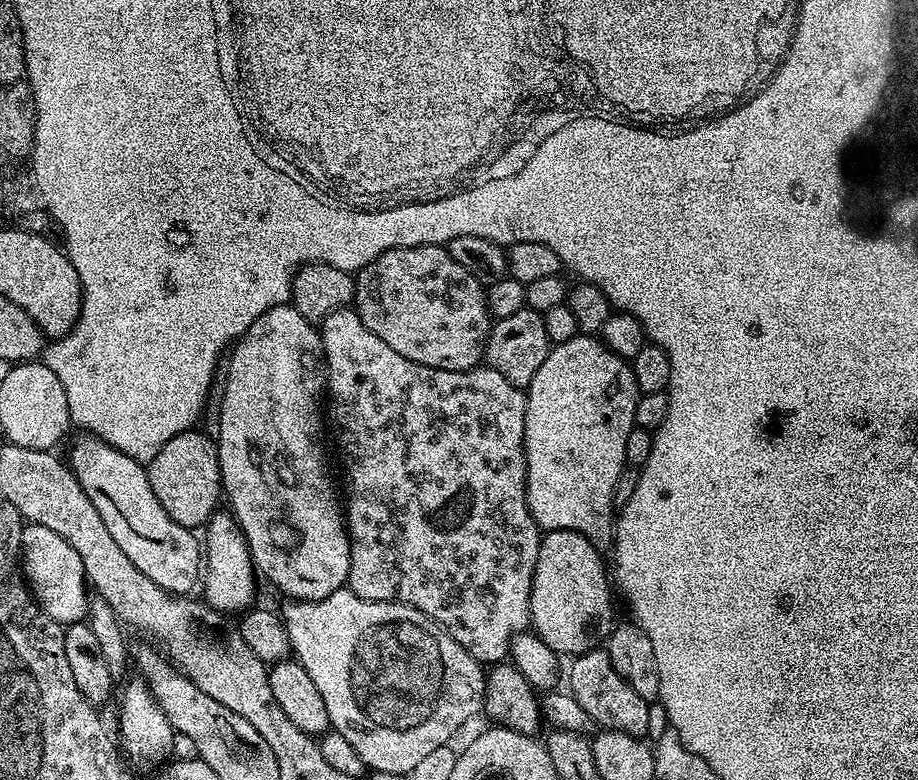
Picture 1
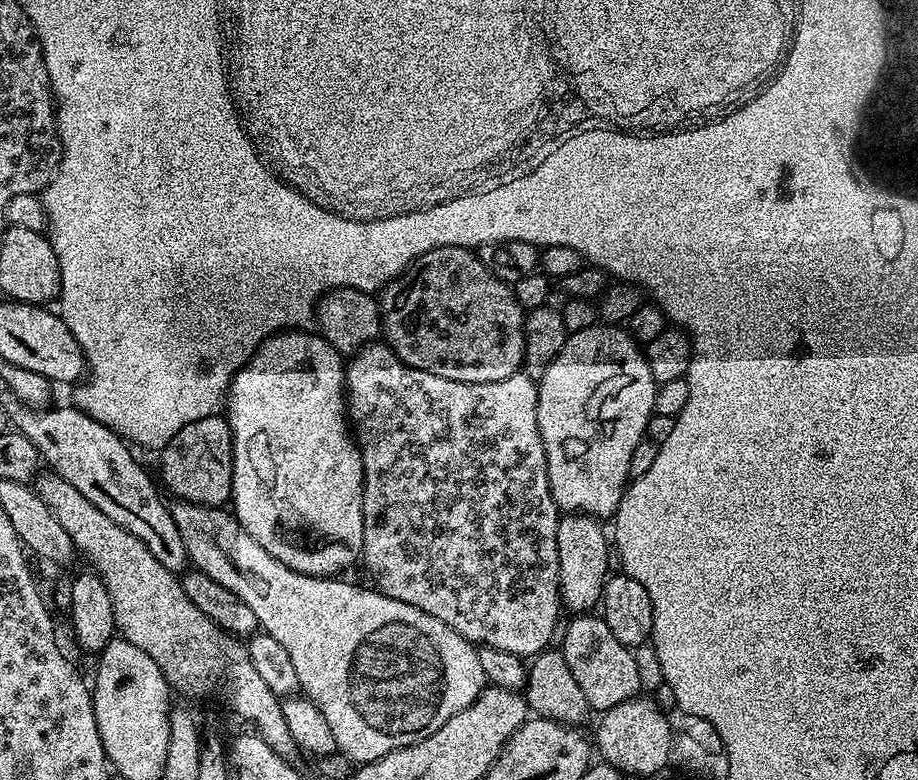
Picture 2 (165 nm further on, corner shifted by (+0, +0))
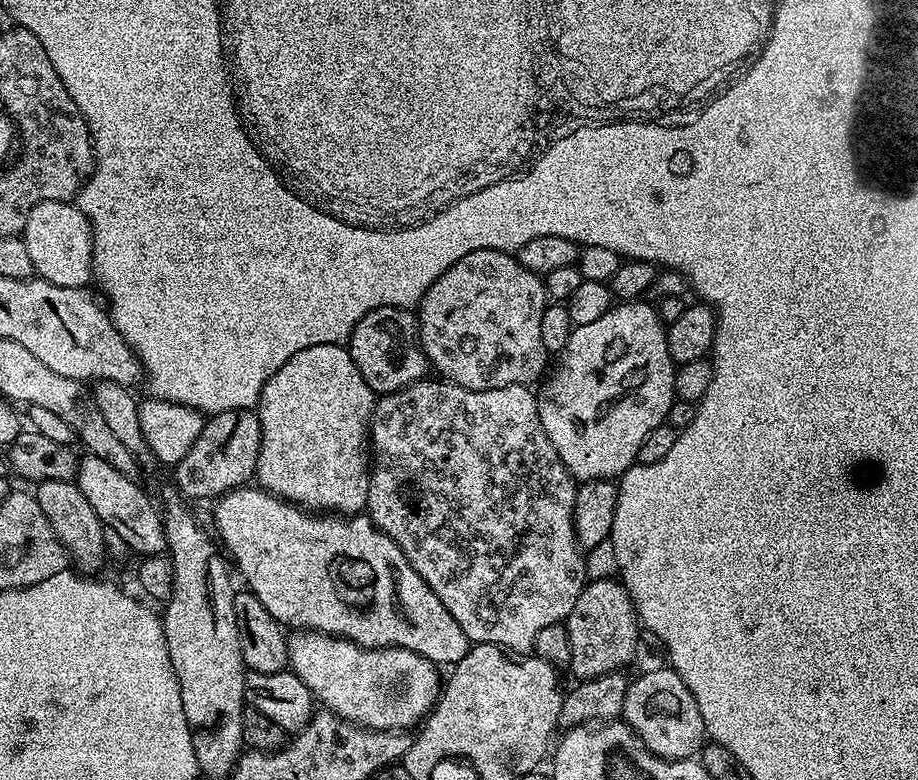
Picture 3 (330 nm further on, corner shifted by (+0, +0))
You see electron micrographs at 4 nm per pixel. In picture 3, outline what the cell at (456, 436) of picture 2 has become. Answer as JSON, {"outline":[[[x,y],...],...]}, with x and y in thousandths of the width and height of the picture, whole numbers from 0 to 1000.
{"outline":[[[463,485],[432,503],[415,506],[408,514],[403,540],[404,590],[399,660],[435,700],[438,710],[442,710],[447,726],[451,726],[460,746],[464,746],[464,751],[477,762],[477,772],[486,777],[488,790],[503,803],[514,826],[540,826],[558,838],[578,837],[588,809],[595,803],[614,800],[638,747],[637,709],[627,694],[623,668],[630,621],[617,603],[612,587],[608,587],[608,577],[603,577],[599,562],[595,562],[595,551],[590,551],[584,509],[585,504],[574,492],[517,503],[479,485]]]}

